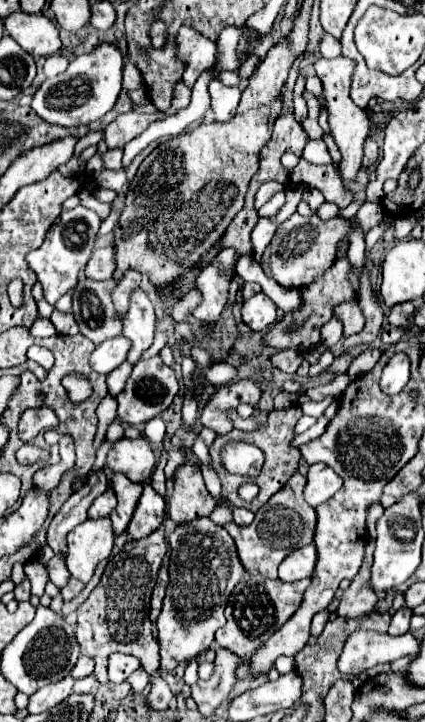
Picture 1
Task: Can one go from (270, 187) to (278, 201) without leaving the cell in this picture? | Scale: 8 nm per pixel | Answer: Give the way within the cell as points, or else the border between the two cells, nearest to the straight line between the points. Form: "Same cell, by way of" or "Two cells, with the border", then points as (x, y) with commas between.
Two cells, with the border (257, 209), (264, 206), (274, 194), (284, 191)

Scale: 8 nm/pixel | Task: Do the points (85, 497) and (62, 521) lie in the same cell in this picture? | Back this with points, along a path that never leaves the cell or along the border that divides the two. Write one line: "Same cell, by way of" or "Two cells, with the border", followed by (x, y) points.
Same cell, by way of (65, 523)

